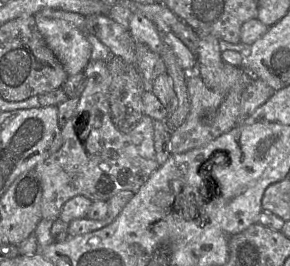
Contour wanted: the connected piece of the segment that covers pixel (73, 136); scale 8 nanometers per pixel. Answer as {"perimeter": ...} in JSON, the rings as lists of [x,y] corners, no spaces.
{"perimeter":[[[90,61],[84,73],[87,84],[79,97],[74,115],[62,126],[62,145],[58,151],[35,166],[41,184],[41,215],[43,219],[55,221],[59,218],[64,204],[74,196],[85,196],[91,201],[108,201],[121,191],[135,193],[160,165],[154,149],[154,120],[143,115],[138,124],[128,133],[120,132],[110,115],[109,86],[110,73],[107,61]]]}

